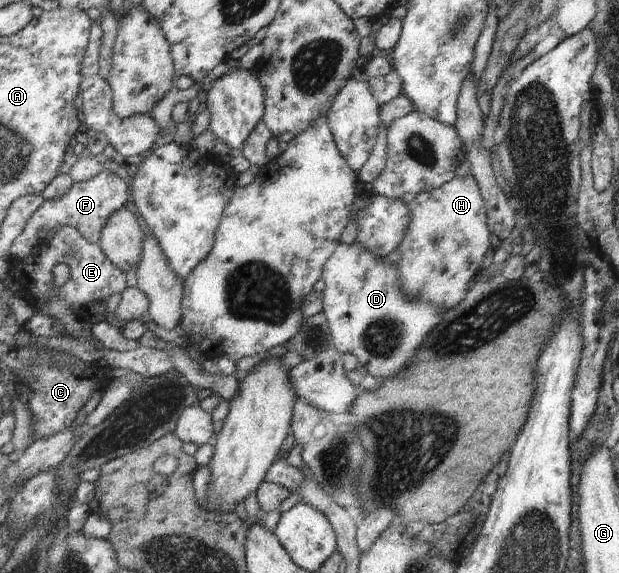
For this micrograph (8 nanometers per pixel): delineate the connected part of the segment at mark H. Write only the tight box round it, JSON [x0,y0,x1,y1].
[398,173,494,310]

